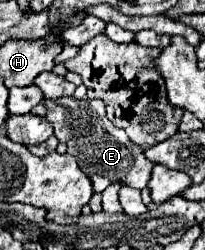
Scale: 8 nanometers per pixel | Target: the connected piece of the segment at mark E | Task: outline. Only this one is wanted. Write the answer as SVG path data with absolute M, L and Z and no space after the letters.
M61 97L57 101L45 101L45 105L47 119L55 129L55 137L67 145L67 153L77 159L77 165L91 179L95 193L103 193L113 183L123 183L139 191L147 187L153 163L145 157L143 149L127 137L123 129L115 127L107 119L103 101Z

